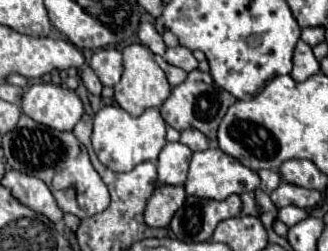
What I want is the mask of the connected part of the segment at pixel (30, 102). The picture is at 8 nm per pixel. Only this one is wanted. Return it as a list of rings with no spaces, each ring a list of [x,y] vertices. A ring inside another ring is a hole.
[[[38,82],[24,92],[22,112],[48,128],[70,132],[82,118],[84,108],[72,90],[52,82]]]

